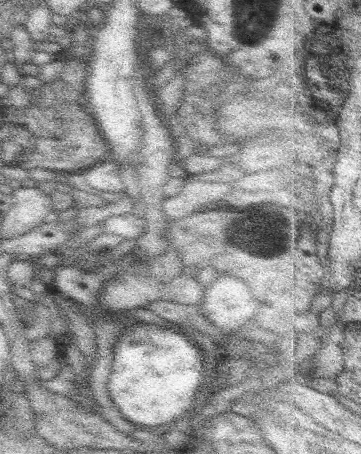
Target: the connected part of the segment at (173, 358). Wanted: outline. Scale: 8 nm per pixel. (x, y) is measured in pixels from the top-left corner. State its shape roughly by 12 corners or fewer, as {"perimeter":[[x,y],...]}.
{"perimeter":[[170,327],[114,344],[110,397],[126,420],[175,423],[201,399],[204,351]]}

